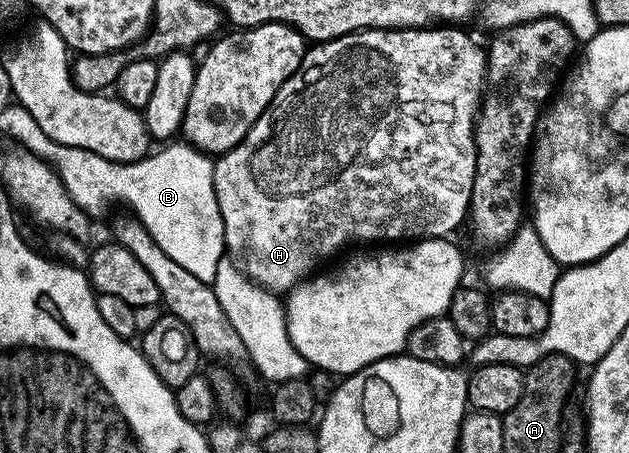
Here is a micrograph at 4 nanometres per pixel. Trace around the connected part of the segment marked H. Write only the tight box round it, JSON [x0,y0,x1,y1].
[214,26,486,294]

